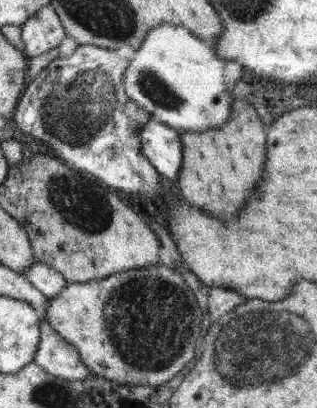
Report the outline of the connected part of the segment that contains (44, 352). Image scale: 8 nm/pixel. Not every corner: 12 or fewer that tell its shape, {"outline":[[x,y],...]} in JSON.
{"outline":[[44,318],[34,362],[75,384],[94,377]]}

